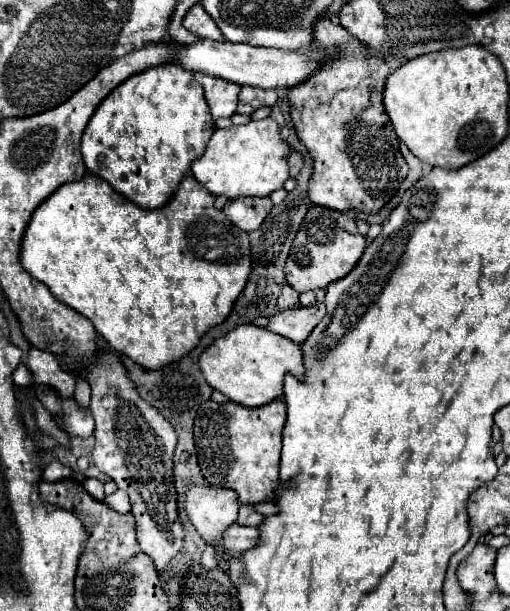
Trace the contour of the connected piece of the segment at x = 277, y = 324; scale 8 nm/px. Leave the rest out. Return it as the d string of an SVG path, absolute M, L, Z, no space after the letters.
M315 304L313 308L293 308L275 314L275 318L269 318L269 330L275 334L281 334L289 338L295 344L303 344L307 336L313 332L313 328L323 320L327 314L325 304Z

